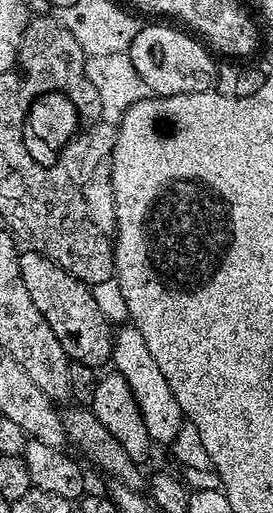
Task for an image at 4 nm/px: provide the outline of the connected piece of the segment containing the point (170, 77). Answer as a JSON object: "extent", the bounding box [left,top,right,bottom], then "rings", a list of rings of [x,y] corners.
{"extent":[129,22,219,97],"rings":[[[167,22],[151,23],[155,24],[144,23],[140,27],[129,49],[133,70],[141,74],[141,82],[145,82],[148,93],[160,97],[212,91],[216,87],[215,79],[219,76],[212,49],[182,27]]]}

